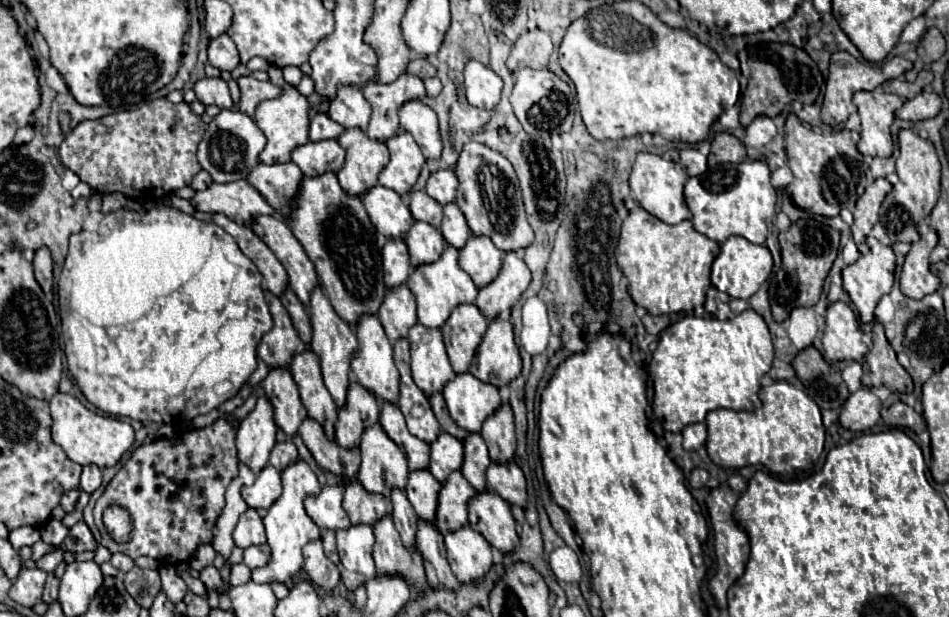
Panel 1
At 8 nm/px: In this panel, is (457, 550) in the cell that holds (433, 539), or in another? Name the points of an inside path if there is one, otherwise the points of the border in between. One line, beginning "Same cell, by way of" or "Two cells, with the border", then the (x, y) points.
Two cells, with the border (445, 535), (444, 540), (447, 550), (447, 559), (450, 568), (452, 569), (452, 572), (454, 573), (454, 576), (458, 579), (459, 583)

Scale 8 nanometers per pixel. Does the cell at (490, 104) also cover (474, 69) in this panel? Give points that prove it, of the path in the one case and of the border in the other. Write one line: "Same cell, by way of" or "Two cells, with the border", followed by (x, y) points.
Same cell, by way of (488, 99), (479, 92)

